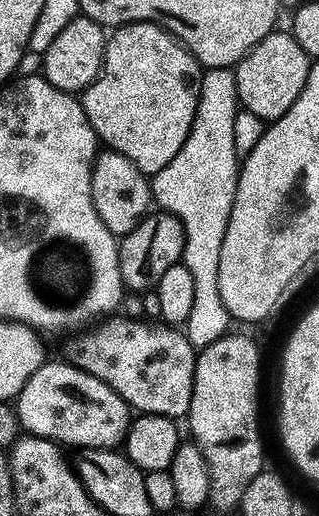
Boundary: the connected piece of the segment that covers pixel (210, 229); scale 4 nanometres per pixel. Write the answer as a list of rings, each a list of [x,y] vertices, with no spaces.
[[[213,67],[202,72],[199,81],[199,100],[193,117],[193,125],[189,129],[189,137],[185,137],[185,145],[181,145],[181,153],[169,161],[165,169],[150,176],[152,200],[168,215],[175,215],[183,226],[183,266],[193,273],[193,310],[185,324],[185,334],[188,341],[196,349],[208,347],[213,341],[222,339],[232,326],[231,314],[225,309],[225,301],[221,301],[221,285],[219,270],[221,269],[221,245],[225,241],[225,229],[229,225],[229,217],[233,209],[233,201],[239,184],[239,169],[241,158],[237,150],[237,116],[241,108],[237,89],[235,88],[235,73],[230,67]]]

